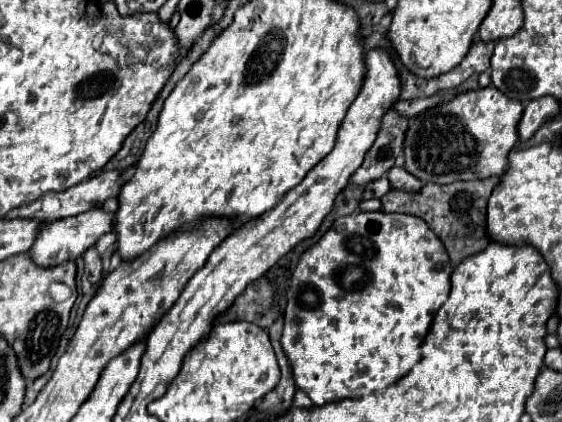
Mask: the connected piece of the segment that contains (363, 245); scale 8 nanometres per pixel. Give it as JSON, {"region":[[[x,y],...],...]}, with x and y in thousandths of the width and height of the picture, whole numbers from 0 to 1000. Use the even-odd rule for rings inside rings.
{"region":[[[639,502],[617,512],[617,536],[610,545],[582,545],[564,578],[546,588],[536,607],[532,621],[521,640],[518,673],[511,682],[511,725],[504,735],[504,791],[500,791],[500,820],[507,844],[514,848],[514,863],[521,872],[521,896],[532,924],[539,924],[560,962],[575,962],[585,953],[603,953],[610,943],[635,948],[642,934],[660,934],[667,924],[685,924],[699,905],[706,905],[714,891],[721,891],[731,872],[746,867],[746,820],[753,810],[753,796],[760,791],[774,739],[785,730],[785,720],[795,711],[799,697],[799,654],[802,654],[802,626],[799,607],[785,578],[785,569],[746,521],[742,512],[731,507],[689,507],[689,502]]]}

